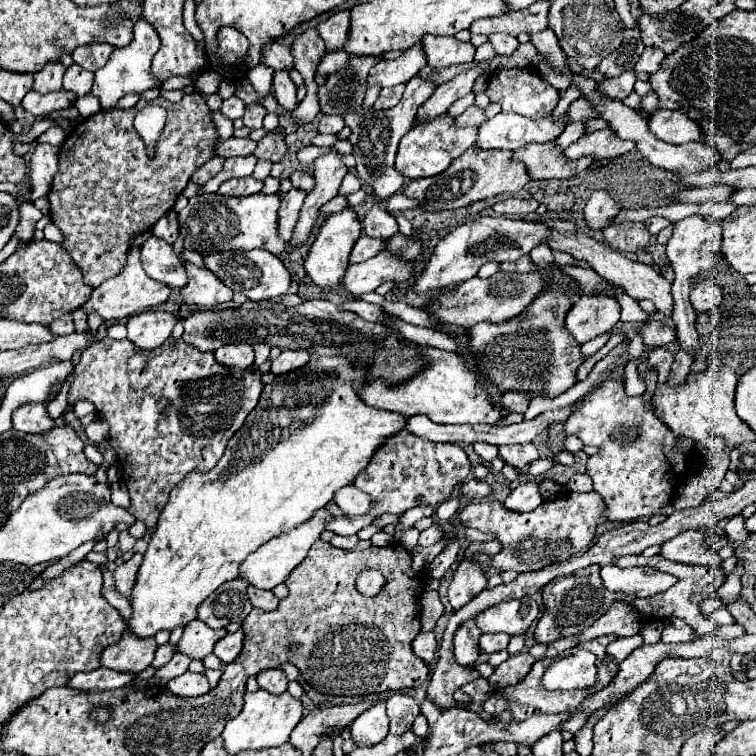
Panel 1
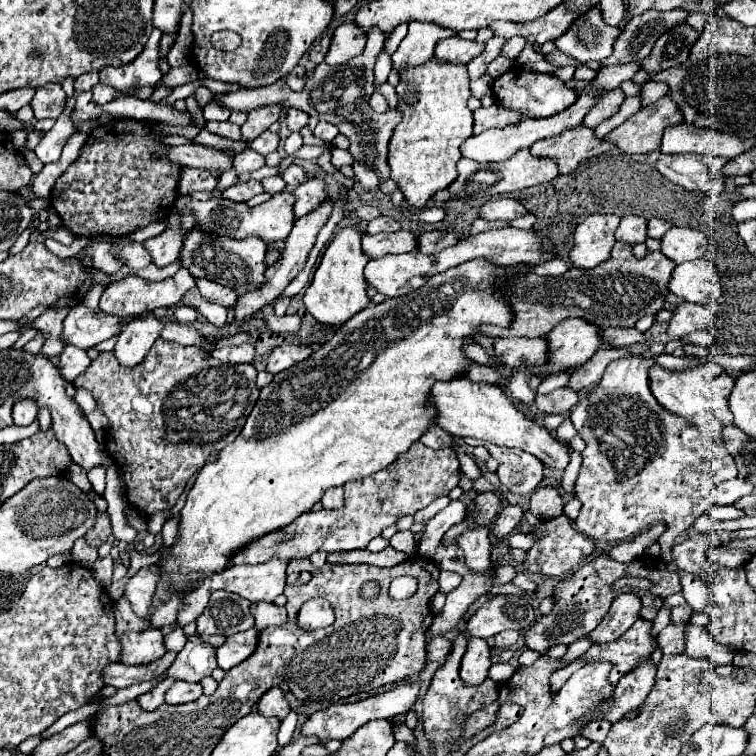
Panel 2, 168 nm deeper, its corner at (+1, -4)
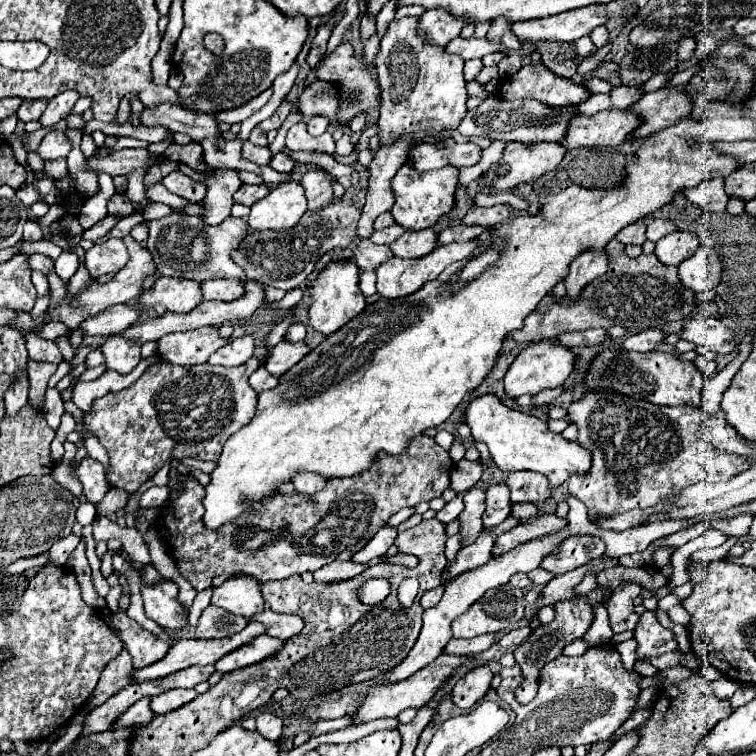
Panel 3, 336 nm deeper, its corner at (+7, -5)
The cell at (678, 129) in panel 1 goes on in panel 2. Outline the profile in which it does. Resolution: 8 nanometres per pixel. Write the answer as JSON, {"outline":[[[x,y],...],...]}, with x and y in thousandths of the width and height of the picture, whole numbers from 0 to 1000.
{"outline":[[[901,161],[898,167],[882,167],[874,185],[877,204],[919,201],[919,204],[970,209],[983,204],[993,193],[996,193],[996,185],[980,185],[940,169],[919,169],[906,161]]]}

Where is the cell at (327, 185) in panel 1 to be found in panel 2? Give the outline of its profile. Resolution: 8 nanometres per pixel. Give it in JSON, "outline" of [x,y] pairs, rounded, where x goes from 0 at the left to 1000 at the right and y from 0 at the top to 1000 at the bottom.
{"outline":[[[435,259],[430,267],[422,270],[422,275],[411,278],[411,283],[406,283],[406,286],[390,291],[390,299],[388,299],[388,304],[385,304],[385,310],[382,310],[382,315],[380,315],[380,320],[377,320],[374,339],[369,341],[369,347],[364,347],[364,349],[361,349],[358,354],[353,354],[353,360],[351,360],[351,376],[348,376],[340,386],[324,389],[324,392],[319,392],[319,394],[313,397],[313,402],[311,402],[311,407],[313,407],[313,410],[311,410],[313,423],[324,423],[324,421],[335,418],[340,410],[345,410],[348,402],[353,402],[353,399],[358,399],[361,394],[366,394],[366,392],[374,386],[374,381],[403,354],[406,339],[409,339],[411,328],[417,325],[417,315],[419,315],[422,304],[430,299],[430,294],[435,291],[438,278],[440,278],[440,262]]]}

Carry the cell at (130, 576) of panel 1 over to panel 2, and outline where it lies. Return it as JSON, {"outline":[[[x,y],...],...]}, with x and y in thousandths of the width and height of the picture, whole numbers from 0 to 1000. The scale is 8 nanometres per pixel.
{"outline":[[[202,746],[179,757],[179,762],[173,762],[171,770],[165,772],[163,788],[173,796],[173,804],[184,817],[194,817],[197,812],[197,802],[200,802],[208,767],[210,767],[210,749]]]}

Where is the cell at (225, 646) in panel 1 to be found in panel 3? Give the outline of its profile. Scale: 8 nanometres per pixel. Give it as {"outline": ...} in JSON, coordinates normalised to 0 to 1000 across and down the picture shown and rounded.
{"outline":[[[343,840],[335,851],[316,856],[313,861],[308,861],[306,866],[292,869],[284,877],[284,885],[292,890],[303,890],[319,882],[329,882],[332,877],[345,877],[361,866],[366,866],[366,861],[372,861],[374,848],[372,845],[361,845],[358,840]]]}

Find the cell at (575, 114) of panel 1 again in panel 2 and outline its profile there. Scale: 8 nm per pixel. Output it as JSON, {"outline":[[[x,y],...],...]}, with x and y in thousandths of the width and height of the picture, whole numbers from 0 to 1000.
{"outline":[[[819,116],[811,119],[811,122],[806,122],[806,124],[800,124],[800,127],[774,151],[771,167],[776,167],[776,169],[792,167],[798,159],[808,156],[808,153],[819,146],[819,140],[821,140],[824,132],[827,132],[827,127],[824,127],[824,122],[821,122]]]}

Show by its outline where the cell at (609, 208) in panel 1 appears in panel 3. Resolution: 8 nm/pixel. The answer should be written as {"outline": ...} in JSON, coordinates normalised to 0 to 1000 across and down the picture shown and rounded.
{"outline":[[[771,332],[761,340],[761,345],[753,353],[753,364],[747,369],[750,393],[761,396],[771,380],[776,380],[784,369],[795,366],[803,358],[803,337],[800,332]]]}

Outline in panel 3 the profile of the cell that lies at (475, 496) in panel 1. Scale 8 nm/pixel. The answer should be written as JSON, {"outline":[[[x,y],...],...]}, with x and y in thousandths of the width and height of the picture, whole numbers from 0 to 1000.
{"outline":[[[668,639],[649,642],[644,647],[644,673],[639,679],[639,697],[655,697],[671,687],[673,671],[673,644]]]}

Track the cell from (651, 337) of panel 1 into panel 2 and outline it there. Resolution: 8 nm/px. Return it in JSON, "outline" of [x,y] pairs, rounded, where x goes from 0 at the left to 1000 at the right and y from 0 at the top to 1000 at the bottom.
{"outline":[[[803,434],[798,437],[798,447],[803,455],[808,458],[819,458],[819,460],[829,460],[837,455],[848,455],[853,450],[851,439],[845,439],[843,434]]]}

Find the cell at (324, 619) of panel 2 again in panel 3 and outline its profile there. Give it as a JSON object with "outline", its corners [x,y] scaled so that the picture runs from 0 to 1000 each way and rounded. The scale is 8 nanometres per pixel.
{"outline":[[[351,806],[348,811],[337,813],[335,821],[351,824],[353,837],[358,843],[366,843],[366,845],[374,845],[374,848],[385,845],[388,840],[396,840],[401,827],[403,827],[396,813],[374,813],[374,811],[364,811],[358,806]]]}

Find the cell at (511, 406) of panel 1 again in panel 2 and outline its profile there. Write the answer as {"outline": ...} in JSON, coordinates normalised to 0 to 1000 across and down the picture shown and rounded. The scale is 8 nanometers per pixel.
{"outline":[[[753,511],[737,513],[726,521],[708,521],[708,534],[716,548],[747,548],[766,532],[766,516]]]}

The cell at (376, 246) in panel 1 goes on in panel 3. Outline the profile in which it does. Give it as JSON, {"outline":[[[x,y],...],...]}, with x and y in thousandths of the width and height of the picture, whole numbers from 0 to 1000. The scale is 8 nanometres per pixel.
{"outline":[[[570,303],[562,306],[536,306],[525,319],[517,321],[517,332],[525,340],[536,343],[557,343],[567,337],[573,329],[578,329],[578,308]]]}

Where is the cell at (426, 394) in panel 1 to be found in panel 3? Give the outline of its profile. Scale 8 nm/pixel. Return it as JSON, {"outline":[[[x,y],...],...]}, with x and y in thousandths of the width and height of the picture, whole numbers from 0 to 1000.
{"outline":[[[652,522],[623,530],[615,541],[615,560],[623,565],[628,583],[644,586],[649,607],[663,623],[708,623],[726,634],[731,644],[745,642],[755,628],[776,628],[782,620],[782,599],[763,583],[750,583],[742,573],[729,573],[724,560],[673,541]]]}

